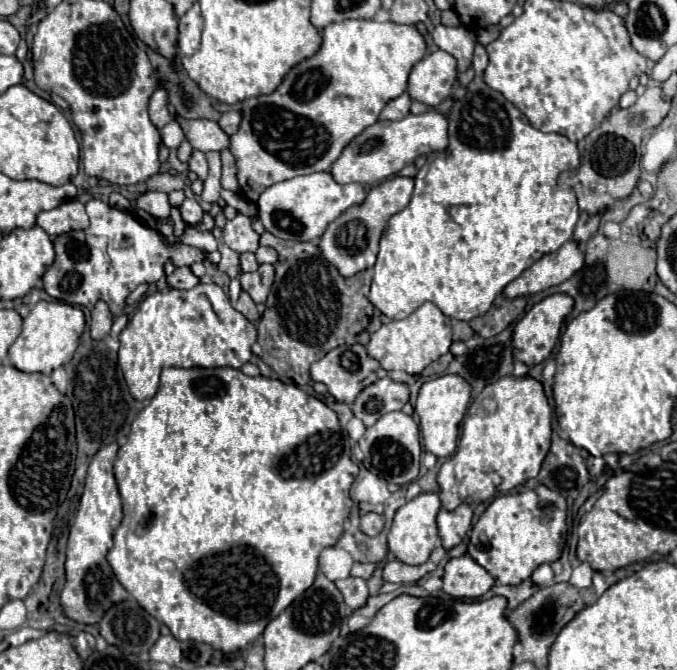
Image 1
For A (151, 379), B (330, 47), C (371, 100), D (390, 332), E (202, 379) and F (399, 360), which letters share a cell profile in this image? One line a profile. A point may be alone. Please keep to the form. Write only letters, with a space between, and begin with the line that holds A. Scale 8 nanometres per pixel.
A
B C
D F
E

